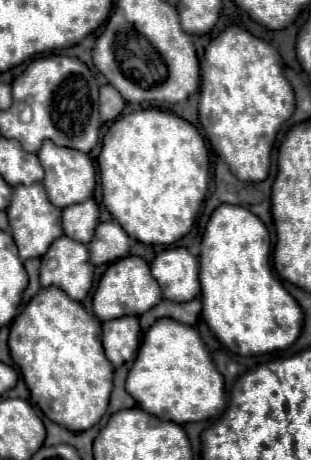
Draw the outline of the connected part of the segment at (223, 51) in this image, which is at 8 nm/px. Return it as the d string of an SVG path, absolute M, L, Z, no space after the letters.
M233 25L221 31L201 60L201 99L198 119L213 151L241 181L263 181L271 165L271 147L279 127L295 109L293 91L283 75L283 63L273 47Z

